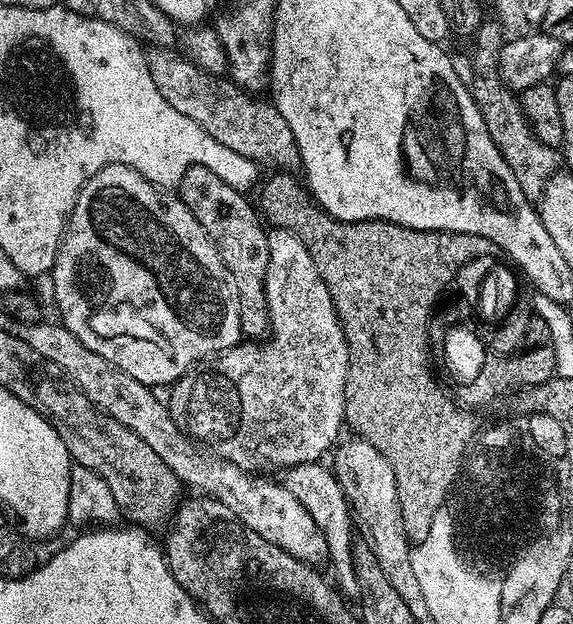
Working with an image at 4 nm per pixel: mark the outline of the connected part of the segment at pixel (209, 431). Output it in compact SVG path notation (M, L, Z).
M272 228L268 232L267 238L269 239L269 271L265 277L265 285L267 287L267 306L271 315L270 332L273 336L262 343L240 343L231 349L224 349L214 360L207 363L212 363L212 365L204 364L198 371L188 372L187 376L180 377L178 381L174 382L173 388L170 390L170 392L172 391L171 401L169 400L171 417L177 423L180 431L196 442L202 443L214 456L219 457L223 461L231 461L237 467L241 467L247 470L248 473L253 474L267 471L263 469L286 471L298 465L309 465L318 462L322 458L319 456L327 448L329 448L328 450L332 448L331 441L336 440L335 442L338 442L340 440L339 428L344 428L345 425L343 408L347 402L345 399L345 387L347 386L347 372L349 371L347 336L343 333L329 287L325 287L325 283L321 279L321 275L309 255L309 251L305 247L305 243L301 243L301 239L292 229Z

